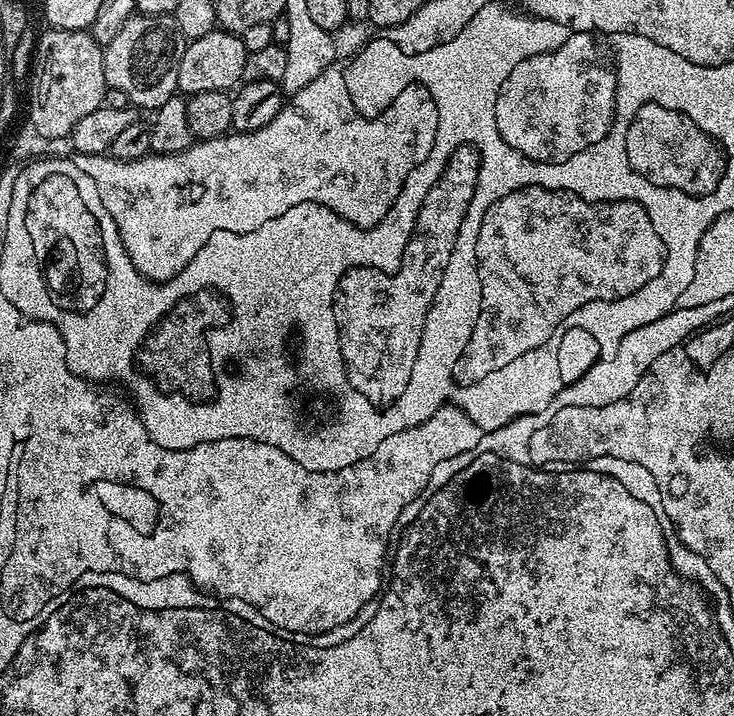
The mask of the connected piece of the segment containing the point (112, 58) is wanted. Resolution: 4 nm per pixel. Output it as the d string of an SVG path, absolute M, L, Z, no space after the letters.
M133 14L122 26L122 30L110 41L103 45L104 65L106 66L106 82L109 88L123 90L130 102L137 109L149 108L155 110L162 106L171 96L178 92L178 62L182 62L186 41L182 30L178 30L175 15L146 16Z

